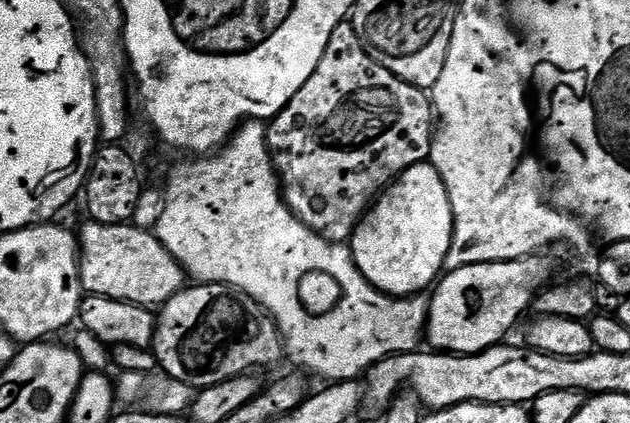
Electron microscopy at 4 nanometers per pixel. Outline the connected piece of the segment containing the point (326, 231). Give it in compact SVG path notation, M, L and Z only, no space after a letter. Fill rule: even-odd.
M344 22L329 34L329 46L325 46L325 54L321 54L321 62L317 62L317 70L313 70L309 82L293 94L293 98L275 115L275 119L267 124L267 145L271 160L275 164L275 170L279 173L279 182L283 189L283 200L289 206L289 210L301 223L309 226L327 240L332 240L334 244L341 244L350 241L359 221L363 219L364 212L375 203L377 197L392 180L409 170L409 166L417 166L424 163L431 154L431 141L433 139L433 104L429 99L428 93L422 88L415 88L409 82L394 76L385 66L373 59L363 48L363 43L357 38L354 23Z

